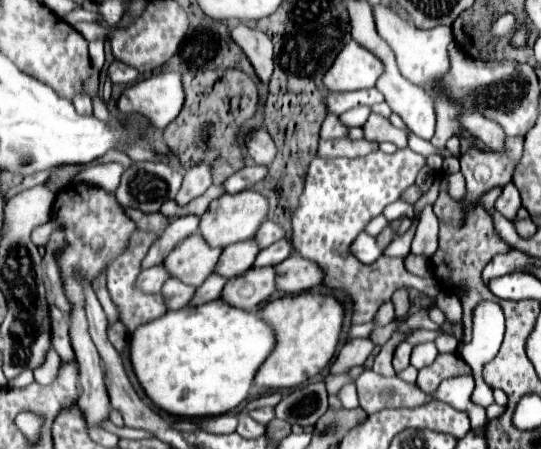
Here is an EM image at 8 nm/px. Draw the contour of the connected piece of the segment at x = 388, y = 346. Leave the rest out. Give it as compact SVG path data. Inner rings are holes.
M396 332L396 334L392 334L392 338L382 346L382 352L376 356L376 360L374 360L374 366L372 366L372 370L376 372L376 374L382 374L382 376L394 376L396 372L394 372L394 366L392 366L392 354L394 354L394 350L396 350L396 346L402 342L402 340L406 340L408 338L408 334L400 334L400 332Z

